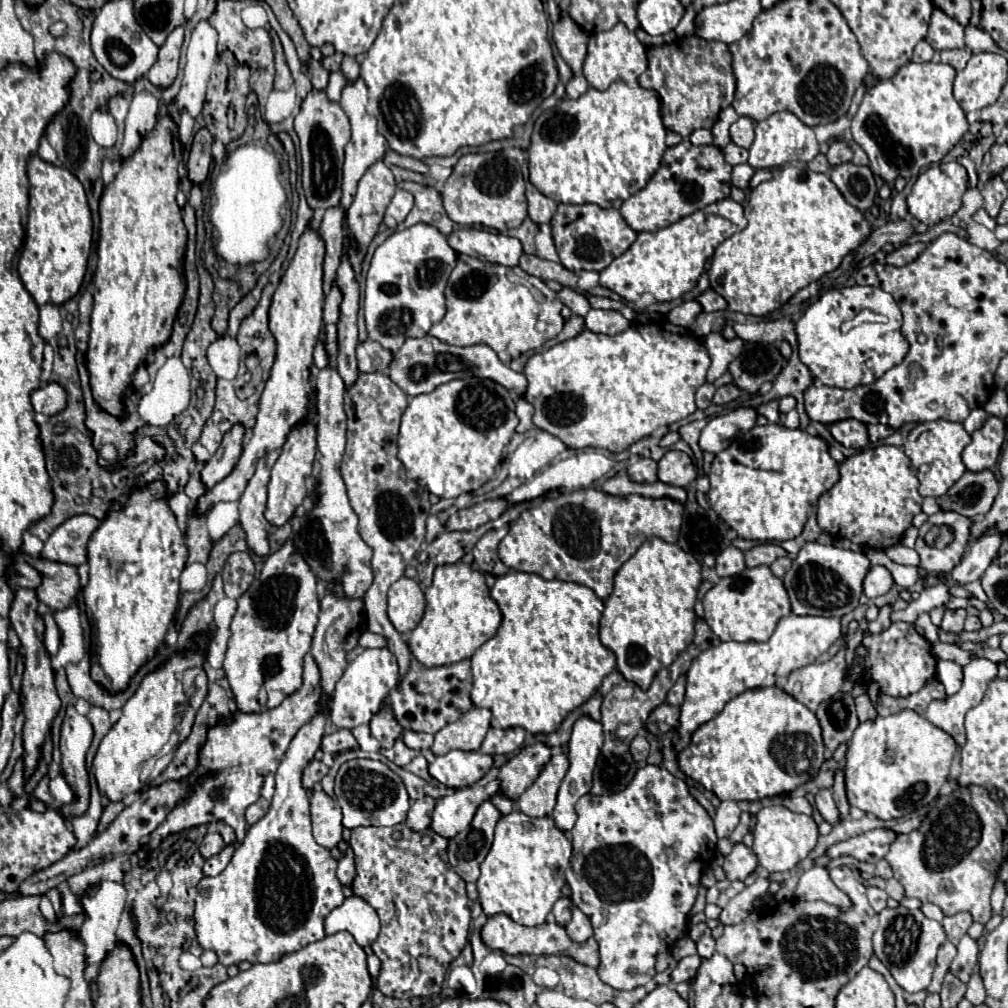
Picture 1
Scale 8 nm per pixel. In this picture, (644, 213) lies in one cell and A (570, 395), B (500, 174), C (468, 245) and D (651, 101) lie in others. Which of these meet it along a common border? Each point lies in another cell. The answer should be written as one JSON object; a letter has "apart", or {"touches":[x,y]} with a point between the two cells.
{"A":"apart","B":"apart","C":"apart","D":{"touches":[647,181]}}

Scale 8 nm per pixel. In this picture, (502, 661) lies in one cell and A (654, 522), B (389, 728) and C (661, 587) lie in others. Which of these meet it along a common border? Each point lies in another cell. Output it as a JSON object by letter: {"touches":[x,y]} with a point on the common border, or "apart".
{"A":{"touches":[560,580]},"B":"apart","C":{"touches":[599,637]}}

